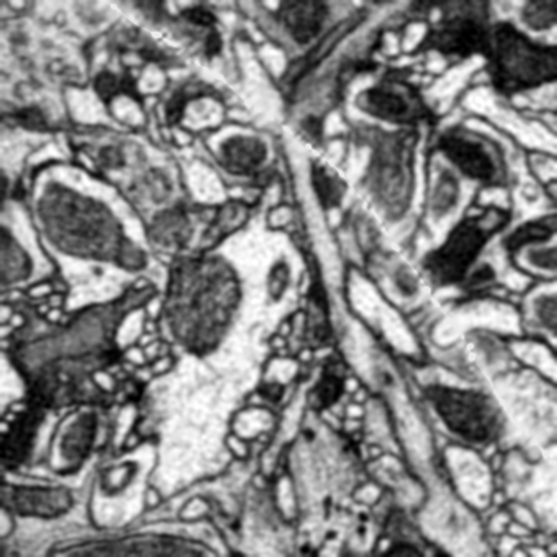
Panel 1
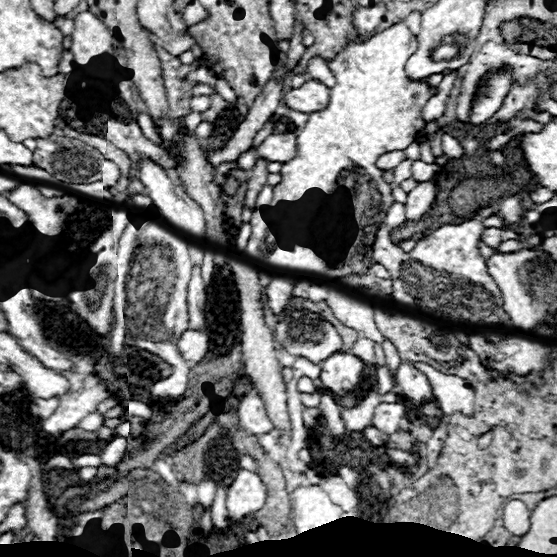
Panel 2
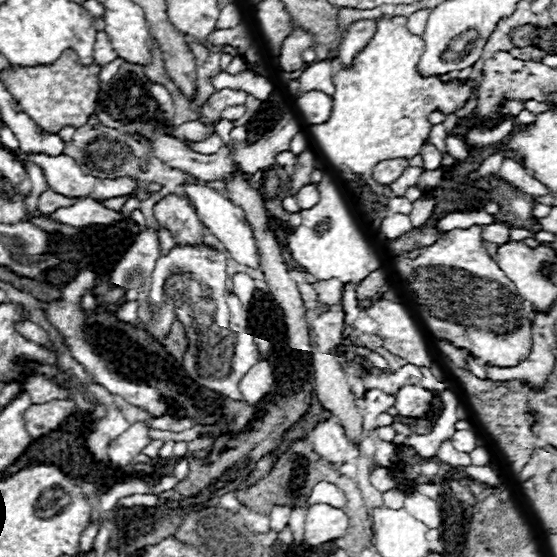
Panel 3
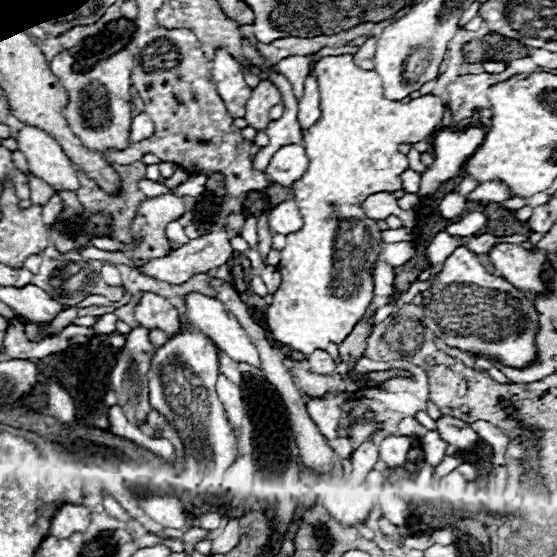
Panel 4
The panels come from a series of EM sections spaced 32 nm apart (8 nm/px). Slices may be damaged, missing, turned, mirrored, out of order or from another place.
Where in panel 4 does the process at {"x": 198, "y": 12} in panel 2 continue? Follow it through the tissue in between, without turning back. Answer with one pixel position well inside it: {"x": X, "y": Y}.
{"x": 144, "y": 128}

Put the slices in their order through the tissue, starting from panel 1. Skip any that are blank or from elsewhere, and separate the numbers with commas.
1, 2, 3, 4

